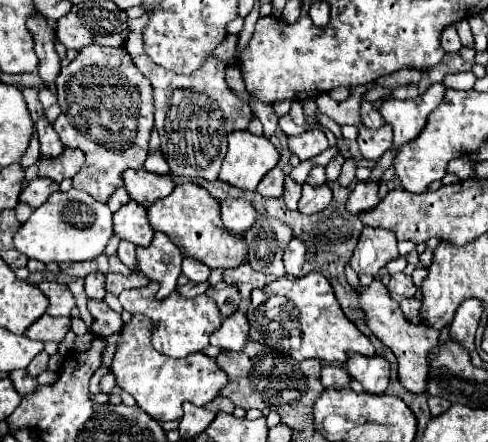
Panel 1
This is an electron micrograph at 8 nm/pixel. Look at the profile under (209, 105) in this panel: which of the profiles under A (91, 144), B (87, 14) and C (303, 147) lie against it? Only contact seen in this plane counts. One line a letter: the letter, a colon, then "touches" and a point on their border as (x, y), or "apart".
A: touches (144, 76)
B: touches (129, 31)
C: apart

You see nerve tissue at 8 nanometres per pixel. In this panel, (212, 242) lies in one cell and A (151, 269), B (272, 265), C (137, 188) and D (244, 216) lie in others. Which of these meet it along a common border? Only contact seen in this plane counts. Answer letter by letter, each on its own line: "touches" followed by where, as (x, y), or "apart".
A: touches (171, 241)
B: touches (246, 248)
C: touches (162, 197)
D: touches (223, 224)

